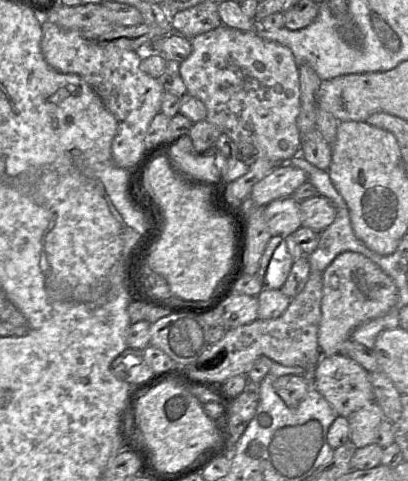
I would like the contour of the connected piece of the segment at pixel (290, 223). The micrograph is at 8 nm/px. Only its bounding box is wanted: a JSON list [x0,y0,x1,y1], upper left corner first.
[264,196,302,237]

